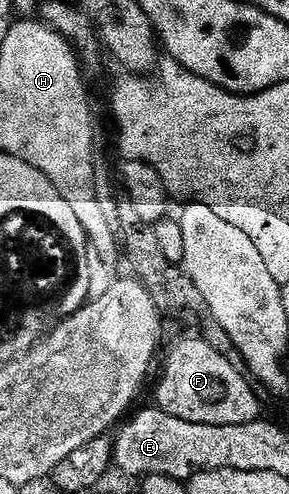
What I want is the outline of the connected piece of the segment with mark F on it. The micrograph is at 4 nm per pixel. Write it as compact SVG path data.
M201 336L175 343L165 358L161 379L157 382L156 409L191 420L191 424L222 426L258 421L262 417L261 402L253 391L254 383L235 367Z

